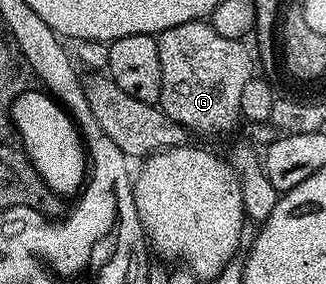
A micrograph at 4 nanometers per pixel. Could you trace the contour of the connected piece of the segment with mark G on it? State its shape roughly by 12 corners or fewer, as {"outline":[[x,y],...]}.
{"outline":[[206,20],[157,39],[161,110],[186,131],[240,122],[247,43]]}

